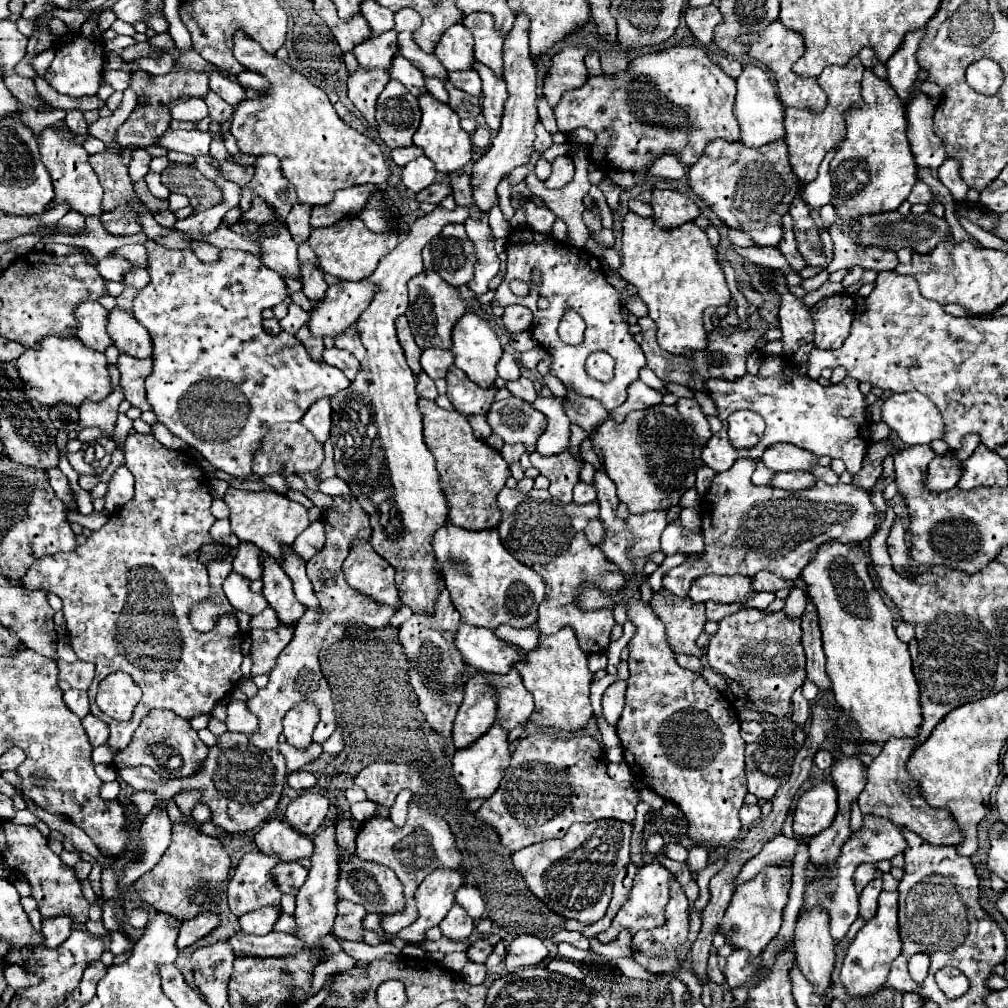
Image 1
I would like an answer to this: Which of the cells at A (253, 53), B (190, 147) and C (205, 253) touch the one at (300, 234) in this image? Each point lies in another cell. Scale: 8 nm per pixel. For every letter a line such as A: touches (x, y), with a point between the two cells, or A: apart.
A: touches (305, 204)
B: apart
C: apart

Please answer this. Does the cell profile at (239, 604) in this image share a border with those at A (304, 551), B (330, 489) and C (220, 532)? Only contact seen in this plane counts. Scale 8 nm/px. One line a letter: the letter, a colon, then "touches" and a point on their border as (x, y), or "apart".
A: apart
B: apart
C: apart

